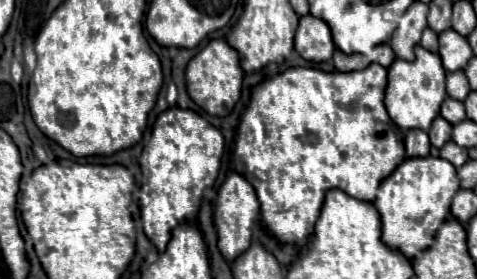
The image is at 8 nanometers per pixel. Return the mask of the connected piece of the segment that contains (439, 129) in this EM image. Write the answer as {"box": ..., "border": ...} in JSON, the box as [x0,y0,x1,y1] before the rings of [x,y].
{"box":[428,115,452,149],"border":[[[438,115],[438,117],[432,121],[432,127],[430,127],[430,131],[428,131],[430,143],[440,149],[446,141],[450,141],[450,133],[452,133],[452,125],[450,125],[444,117]]]}

